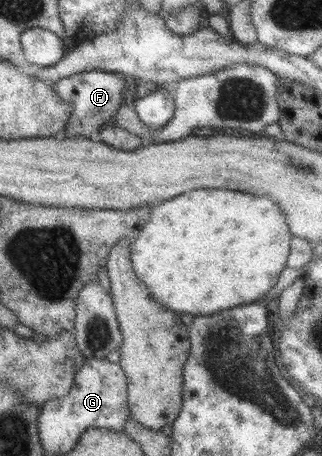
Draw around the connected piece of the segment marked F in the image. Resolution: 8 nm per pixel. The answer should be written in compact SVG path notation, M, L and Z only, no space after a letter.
M103 70L77 72L51 83L53 93L71 106L70 116L65 122L61 134L64 137L93 138L102 123L115 115L123 104L125 76Z

